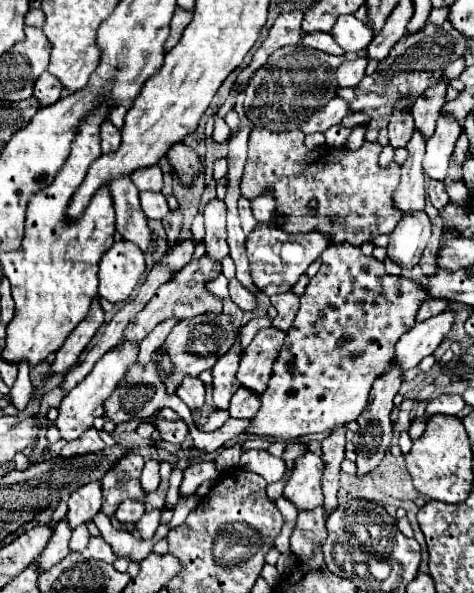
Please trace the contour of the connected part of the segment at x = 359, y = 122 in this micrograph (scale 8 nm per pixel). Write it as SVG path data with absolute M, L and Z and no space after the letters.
M350 112L350 116L346 116L346 120L342 120L344 128L354 128L354 126L366 126L372 118L366 112Z

